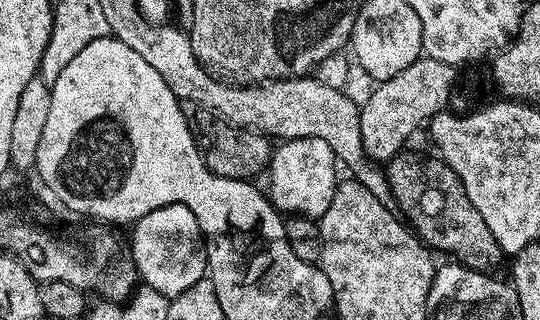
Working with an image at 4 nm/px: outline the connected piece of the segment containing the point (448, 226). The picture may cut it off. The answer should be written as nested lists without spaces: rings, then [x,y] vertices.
[[[404,151],[386,162],[385,172],[394,204],[399,204],[398,212],[406,218],[410,228],[424,245],[448,253],[451,256],[448,258],[469,269],[491,271],[499,260],[504,260],[505,254],[499,248],[497,239],[493,239],[493,231],[485,227],[481,211],[477,211],[477,207],[469,203],[469,195],[465,195],[461,179],[446,161],[435,155],[426,157],[423,153]]]

